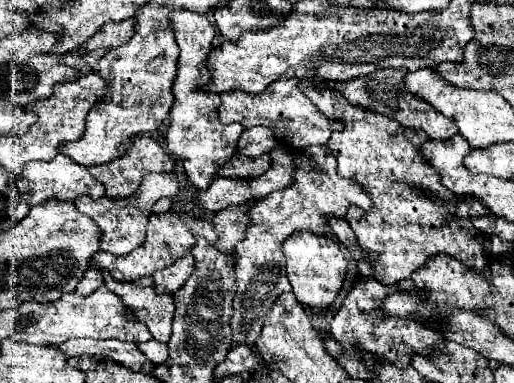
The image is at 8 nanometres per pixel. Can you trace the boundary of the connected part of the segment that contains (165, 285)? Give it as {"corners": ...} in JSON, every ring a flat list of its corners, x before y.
{"corners":[[186,252,186,256,178,258,174,264,154,272,152,278,156,284,156,292,158,294,174,294,186,282,186,278,192,274,192,270,194,270,194,258,190,252]]}

